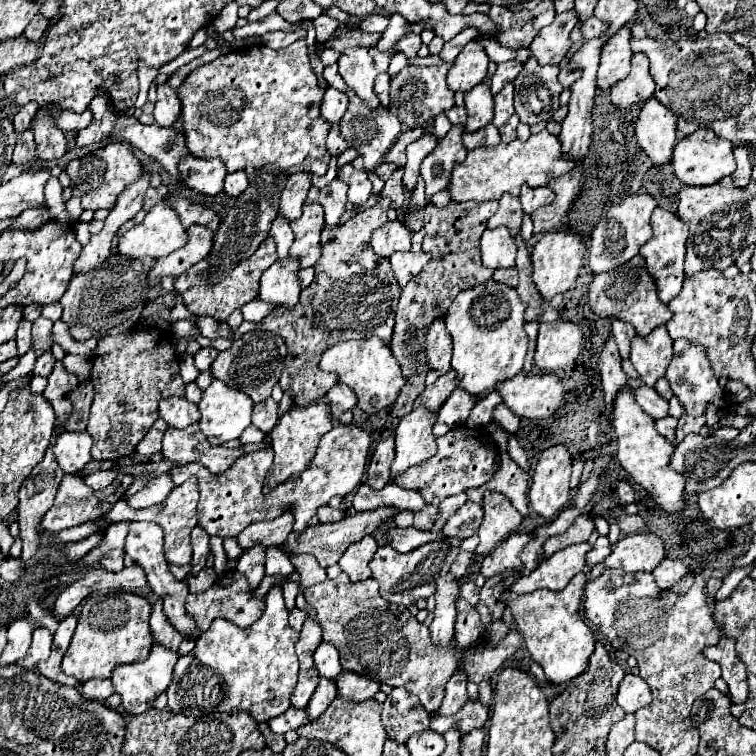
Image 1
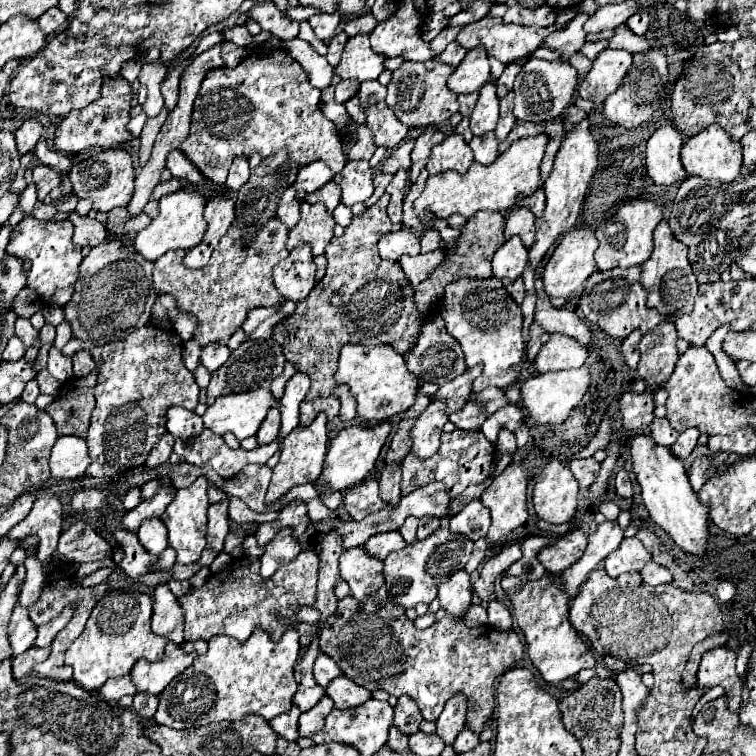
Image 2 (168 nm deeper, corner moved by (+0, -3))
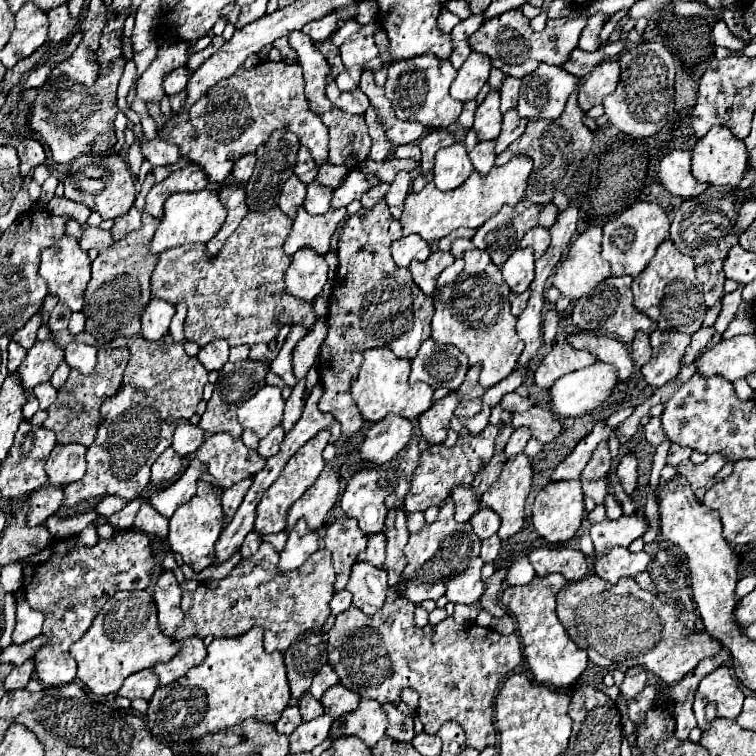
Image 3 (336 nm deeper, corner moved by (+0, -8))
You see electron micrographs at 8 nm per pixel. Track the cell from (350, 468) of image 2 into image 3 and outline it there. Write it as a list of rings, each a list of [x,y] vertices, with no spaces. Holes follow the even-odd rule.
[[[386,415],[382,421],[368,429],[364,441],[356,449],[356,455],[370,465],[382,465],[390,461],[398,451],[402,451],[412,435],[412,423],[408,419]]]

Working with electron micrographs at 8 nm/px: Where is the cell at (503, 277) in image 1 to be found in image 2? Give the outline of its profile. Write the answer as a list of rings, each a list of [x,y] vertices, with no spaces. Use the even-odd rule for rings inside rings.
[[[518,278],[514,282],[510,282],[510,280],[502,280],[502,282],[504,282],[504,288],[510,292],[510,296],[514,298],[514,302],[522,304],[522,300],[524,300],[524,282],[522,282],[522,278]]]

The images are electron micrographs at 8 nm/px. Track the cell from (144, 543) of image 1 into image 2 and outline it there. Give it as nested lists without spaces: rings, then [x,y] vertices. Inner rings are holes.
[[[144,518],[138,530],[138,538],[140,538],[140,544],[154,556],[162,554],[168,548],[166,526],[160,518]]]

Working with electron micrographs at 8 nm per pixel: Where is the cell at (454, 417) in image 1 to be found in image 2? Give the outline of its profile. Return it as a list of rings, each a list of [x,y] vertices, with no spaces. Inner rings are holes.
[[[490,386],[478,394],[470,394],[470,400],[478,400],[478,402],[486,404],[486,414],[494,414],[498,408],[504,408],[508,404],[504,390],[496,388],[496,386]]]

